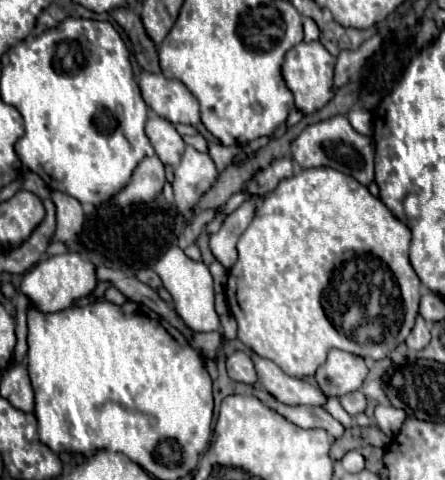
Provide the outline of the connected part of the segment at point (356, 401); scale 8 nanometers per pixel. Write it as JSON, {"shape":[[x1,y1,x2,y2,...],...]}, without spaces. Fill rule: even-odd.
{"shape":[[351,392,351,394,345,394,345,396,341,398,341,406,343,406,351,416,355,416,355,414,361,414,361,412,365,410,367,402,365,402,365,396,363,396,361,392]]}

